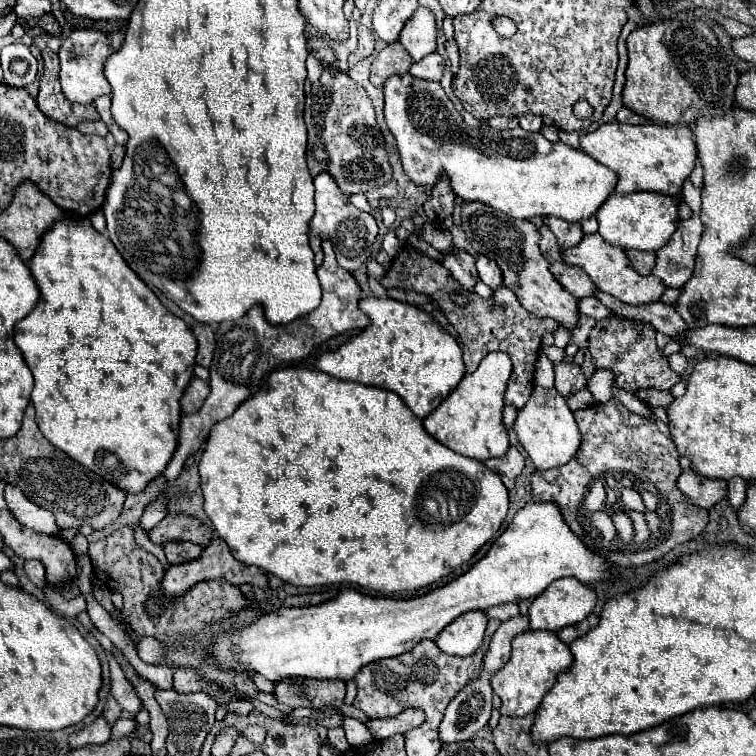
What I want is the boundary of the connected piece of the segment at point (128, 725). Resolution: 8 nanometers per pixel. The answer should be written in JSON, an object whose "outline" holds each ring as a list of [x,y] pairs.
{"outline":[[[121,719],[111,727],[111,739],[119,739],[125,735],[131,735],[131,731],[135,729],[135,721],[133,719]]]}

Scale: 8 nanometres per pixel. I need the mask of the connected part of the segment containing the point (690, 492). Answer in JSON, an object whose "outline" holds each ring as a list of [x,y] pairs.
{"outline":[[[693,467],[685,469],[679,477],[679,489],[697,505],[703,509],[711,509],[715,503],[719,503],[727,495],[727,485],[723,479],[707,479],[699,475]]]}

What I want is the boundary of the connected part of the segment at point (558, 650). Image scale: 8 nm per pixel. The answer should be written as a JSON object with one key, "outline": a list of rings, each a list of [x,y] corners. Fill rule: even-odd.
{"outline":[[[523,631],[513,639],[511,659],[505,667],[491,679],[493,691],[501,697],[501,715],[507,717],[521,717],[527,713],[535,713],[543,695],[555,685],[557,675],[565,673],[567,667],[573,663],[573,653],[569,645],[565,645],[557,633],[551,631]]]}

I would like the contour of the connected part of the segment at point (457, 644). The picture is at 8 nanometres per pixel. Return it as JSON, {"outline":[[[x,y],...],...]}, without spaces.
{"outline":[[[481,611],[463,613],[449,627],[445,627],[437,637],[435,645],[447,655],[473,655],[473,651],[483,641],[487,627],[487,617]]]}

